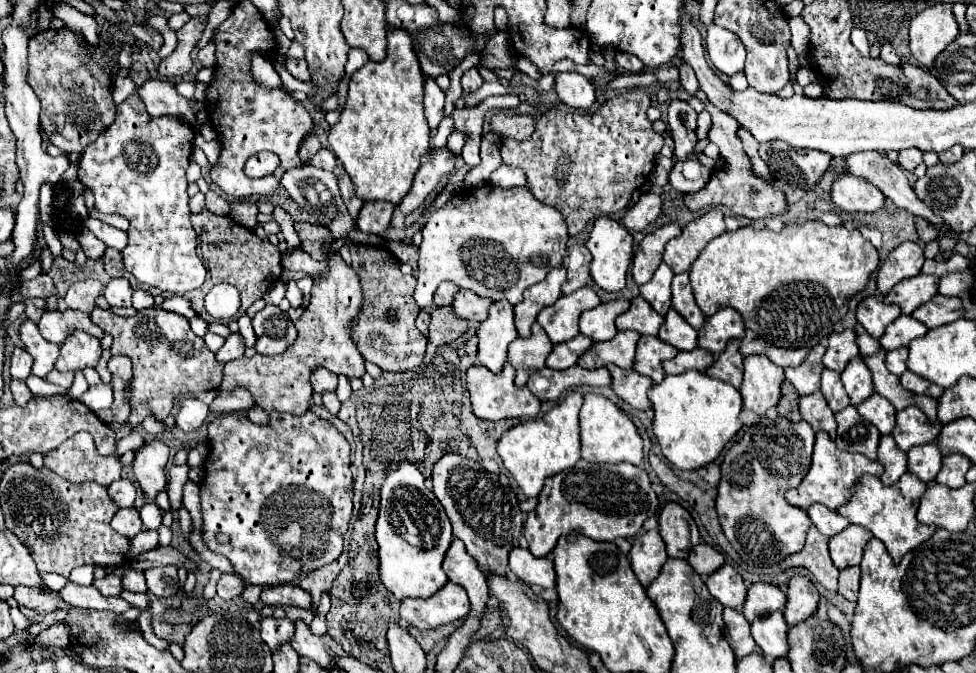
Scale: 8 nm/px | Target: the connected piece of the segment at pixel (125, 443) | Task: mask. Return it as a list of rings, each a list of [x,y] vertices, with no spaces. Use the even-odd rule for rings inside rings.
[[[132,432],[132,434],[129,434],[119,440],[117,442],[116,450],[114,452],[115,456],[122,456],[124,453],[126,453],[129,450],[135,450],[137,448],[140,448],[140,446],[143,446],[145,443],[145,440],[142,439],[142,437],[136,432]]]

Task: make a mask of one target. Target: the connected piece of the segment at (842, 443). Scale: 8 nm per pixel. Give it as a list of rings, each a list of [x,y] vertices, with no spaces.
[[[846,406],[844,410],[840,410],[836,414],[836,422],[838,422],[838,436],[836,436],[838,450],[860,452],[866,458],[876,460],[880,432],[870,422],[864,424],[862,416],[856,412],[854,406]]]

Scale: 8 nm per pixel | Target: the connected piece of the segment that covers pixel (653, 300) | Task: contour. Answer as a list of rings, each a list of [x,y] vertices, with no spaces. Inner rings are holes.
[[[662,262],[662,264],[656,268],[652,280],[646,282],[644,286],[640,286],[642,298],[644,298],[658,314],[662,314],[662,316],[668,312],[670,302],[672,302],[672,300],[670,300],[670,298],[672,298],[672,294],[670,294],[670,282],[672,282],[672,278],[674,278],[674,272],[670,270],[668,264]]]

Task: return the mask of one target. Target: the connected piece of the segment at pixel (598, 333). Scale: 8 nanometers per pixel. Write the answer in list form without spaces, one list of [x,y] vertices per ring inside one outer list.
[[[610,300],[602,302],[596,308],[590,308],[580,314],[580,334],[592,338],[594,342],[610,340],[618,330],[614,320],[618,314],[626,312],[630,306],[628,300]]]

